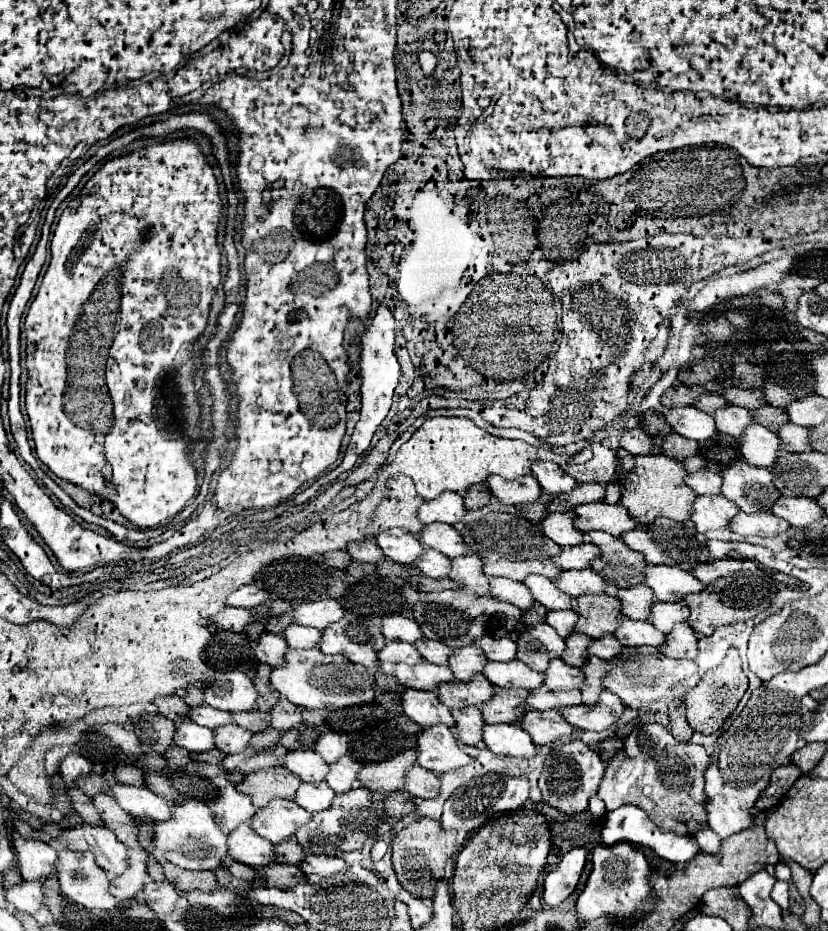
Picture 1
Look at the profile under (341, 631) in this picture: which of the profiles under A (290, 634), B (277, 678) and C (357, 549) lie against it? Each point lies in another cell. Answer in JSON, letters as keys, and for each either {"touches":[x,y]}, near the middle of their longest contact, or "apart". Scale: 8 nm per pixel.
{"A":{"touches":[320,638]},"B":{"touches":[345,657]},"C":"apart"}

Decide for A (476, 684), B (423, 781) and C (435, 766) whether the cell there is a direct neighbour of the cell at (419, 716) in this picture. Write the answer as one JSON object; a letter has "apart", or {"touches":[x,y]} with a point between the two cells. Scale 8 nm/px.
{"A":{"touches":[441,701]},"B":"apart","C":{"touches":[439,723]}}

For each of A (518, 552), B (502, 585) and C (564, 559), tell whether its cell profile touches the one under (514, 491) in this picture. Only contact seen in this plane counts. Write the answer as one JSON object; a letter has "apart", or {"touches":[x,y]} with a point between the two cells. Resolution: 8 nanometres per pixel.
{"A":{"touches":[506,504]},"B":"apart","C":"apart"}

